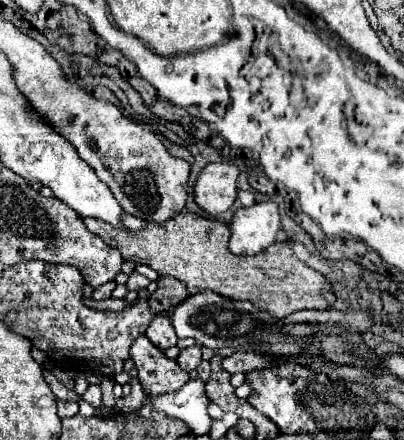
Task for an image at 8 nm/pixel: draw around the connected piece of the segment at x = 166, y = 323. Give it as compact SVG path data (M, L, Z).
M158 314L158 316L150 322L150 326L148 326L148 330L146 330L146 336L148 336L148 338L152 340L152 344L154 344L156 348L160 348L160 350L166 350L166 348L174 346L176 340L178 340L178 336L176 336L176 332L174 332L174 328L172 328L172 322L170 322L170 318L168 318L166 314Z

